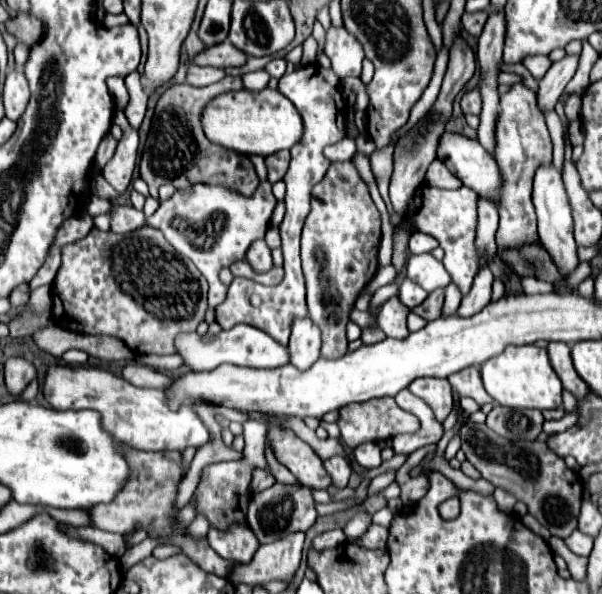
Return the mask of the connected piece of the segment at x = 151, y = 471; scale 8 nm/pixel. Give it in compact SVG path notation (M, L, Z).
M118 443L118 451L124 455L124 459L130 467L130 477L110 503L98 503L88 509L92 527L112 531L118 535L146 529L150 539L158 539L160 543L168 541L170 545L178 547L184 555L188 555L194 563L198 563L204 571L214 573L218 577L228 577L228 571L230 571L230 567L236 565L236 561L222 559L208 545L206 537L194 539L194 537L190 537L188 529L176 527L178 509L174 503L176 503L176 495L178 495L178 485L184 479L182 453L180 451L140 451L140 449L132 449L124 443Z

